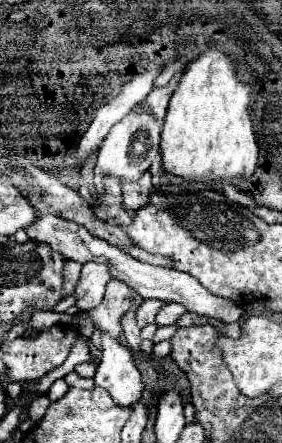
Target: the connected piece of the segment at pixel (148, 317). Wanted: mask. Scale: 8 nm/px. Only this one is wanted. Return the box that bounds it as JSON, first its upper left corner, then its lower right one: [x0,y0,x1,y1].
[135,299,163,329]

